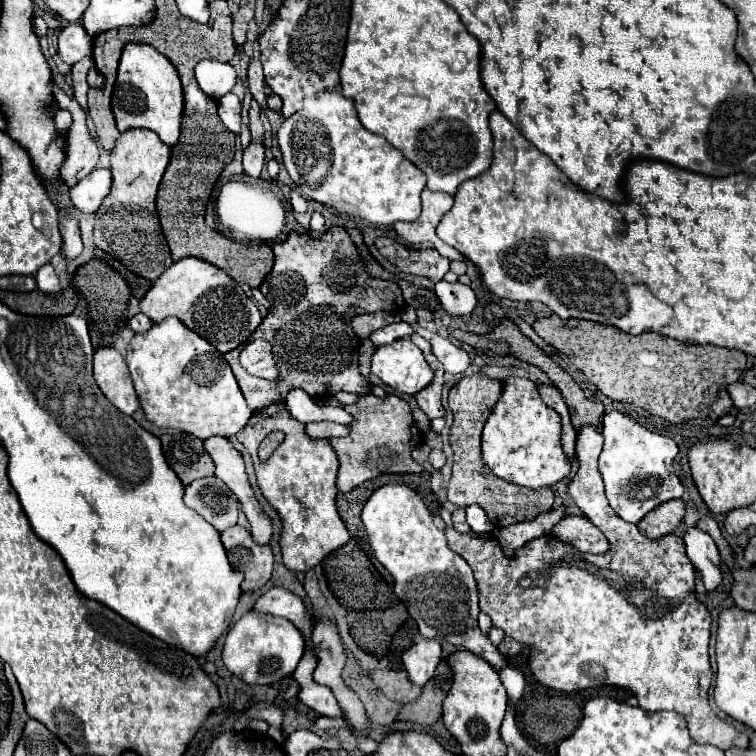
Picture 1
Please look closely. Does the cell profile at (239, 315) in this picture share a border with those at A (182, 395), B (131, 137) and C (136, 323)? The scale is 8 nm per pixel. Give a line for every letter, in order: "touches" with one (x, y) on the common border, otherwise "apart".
A: touches (191, 331)
B: touches (162, 272)
C: touches (147, 316)

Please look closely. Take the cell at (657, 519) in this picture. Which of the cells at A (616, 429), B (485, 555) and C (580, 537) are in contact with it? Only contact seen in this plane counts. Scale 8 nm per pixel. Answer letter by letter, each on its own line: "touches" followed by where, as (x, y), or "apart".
A: touches (657, 506)
B: touches (649, 536)
C: apart

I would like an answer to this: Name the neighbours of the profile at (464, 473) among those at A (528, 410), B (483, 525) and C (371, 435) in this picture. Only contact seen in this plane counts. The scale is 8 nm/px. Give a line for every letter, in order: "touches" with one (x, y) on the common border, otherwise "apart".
A: touches (486, 464)
B: touches (484, 512)
C: apart

